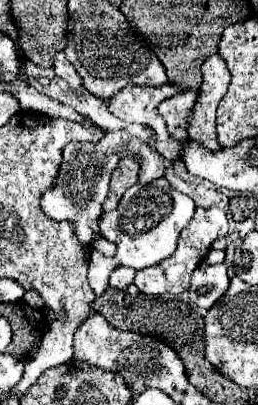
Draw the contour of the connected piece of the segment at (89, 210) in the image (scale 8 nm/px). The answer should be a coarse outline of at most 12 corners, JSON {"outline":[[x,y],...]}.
{"outline":[[126,131],[64,147],[60,175],[42,195],[54,221],[72,219],[78,241],[98,219],[116,163],[152,149]]}

